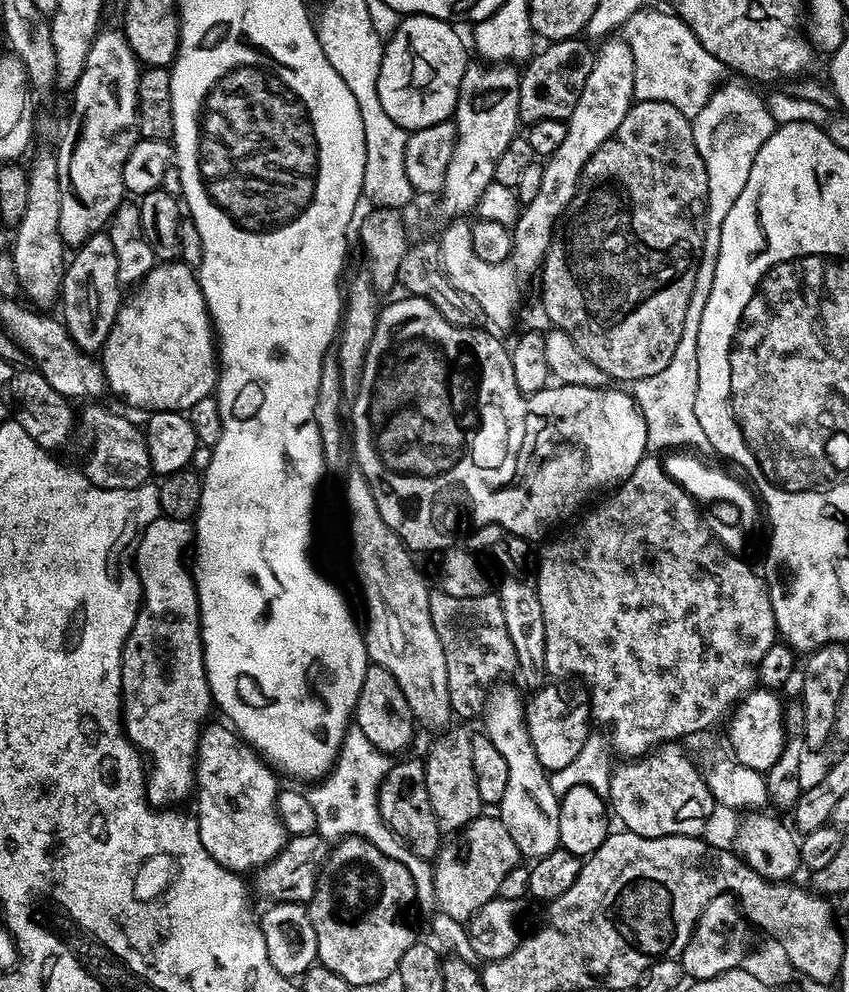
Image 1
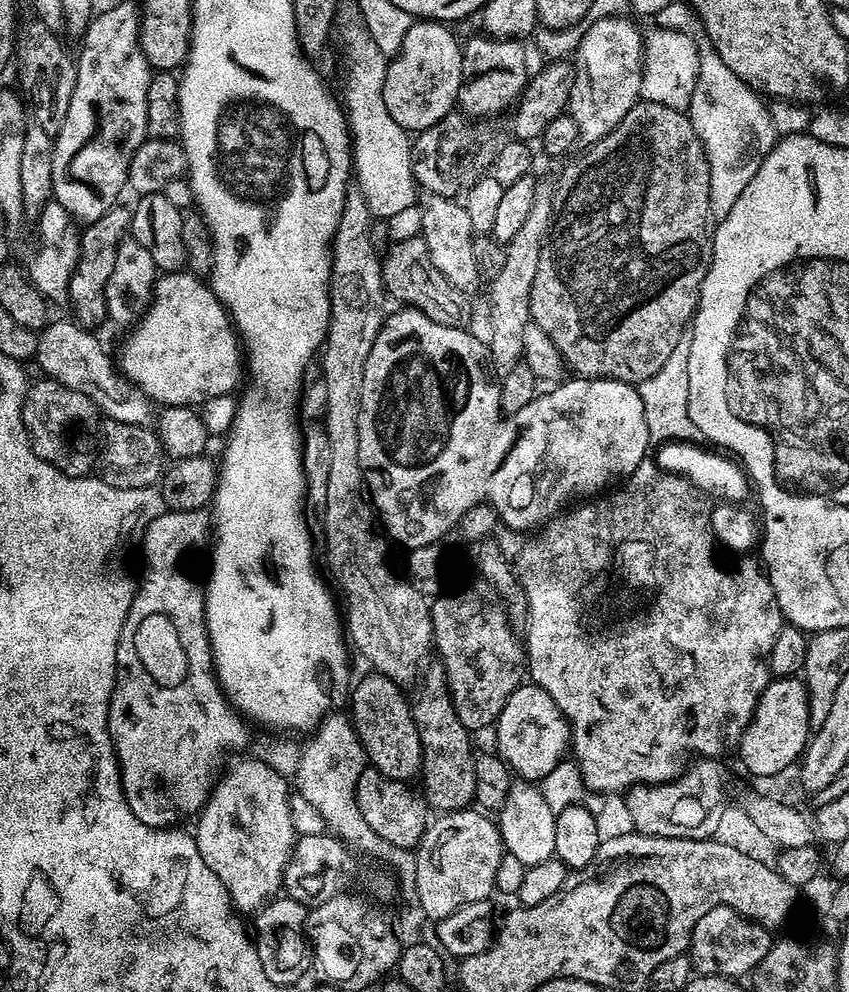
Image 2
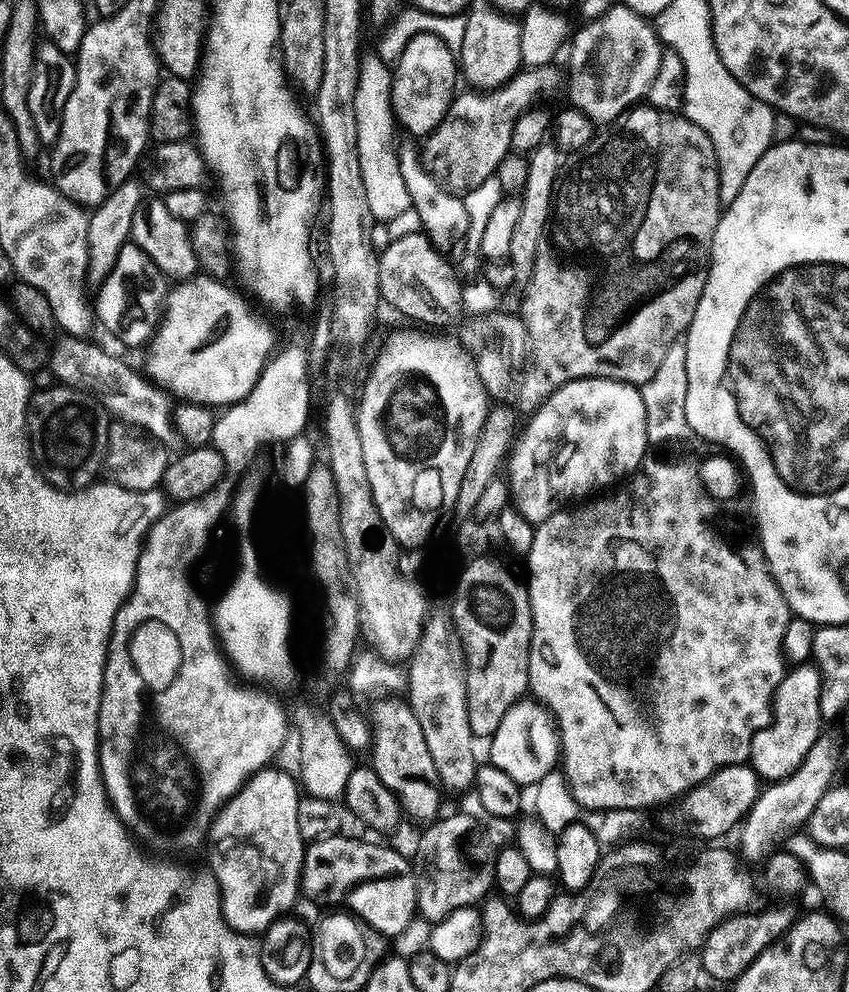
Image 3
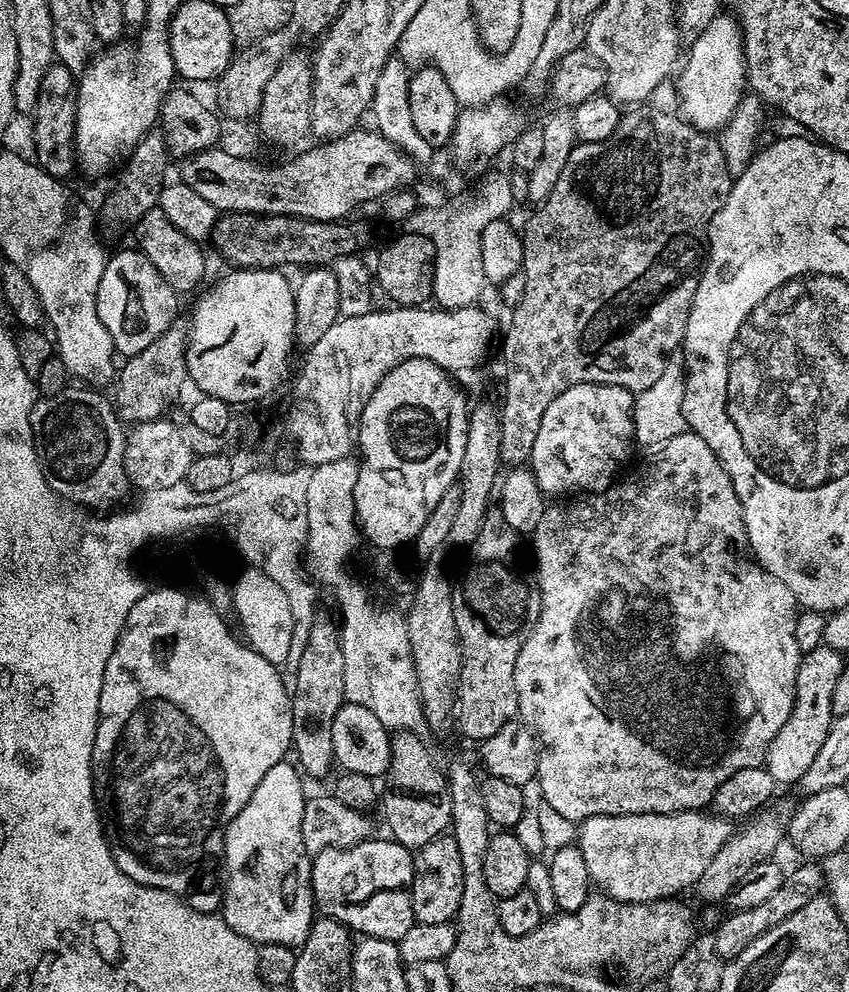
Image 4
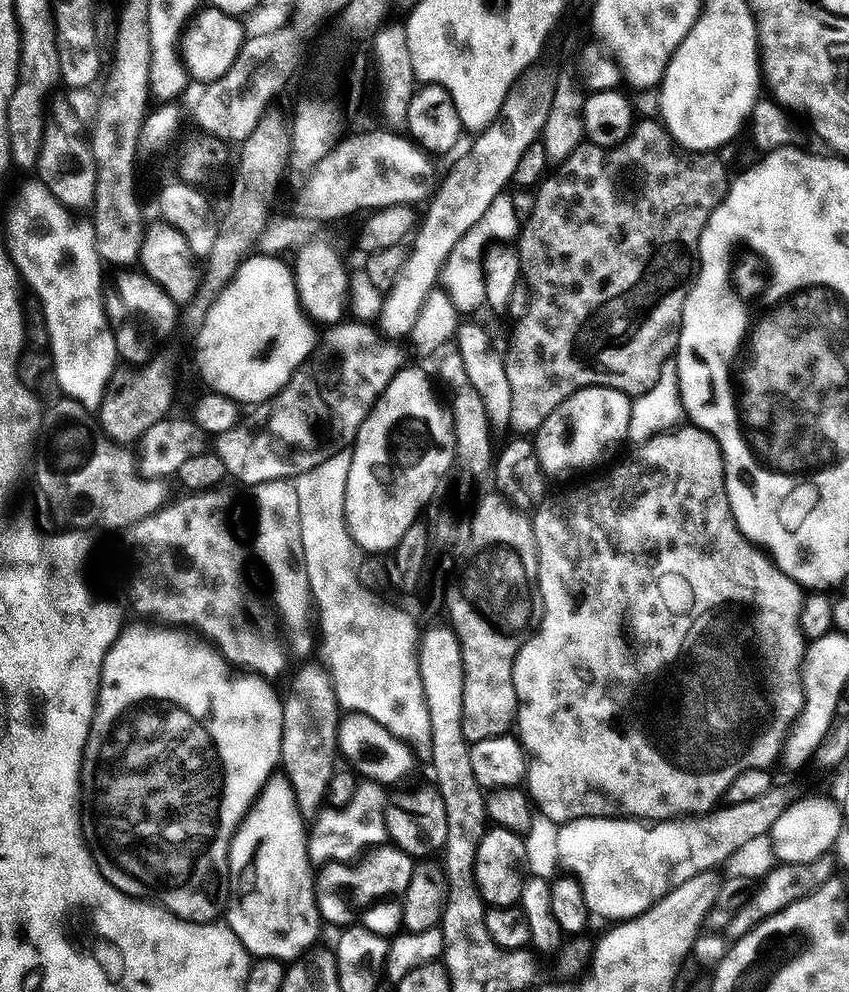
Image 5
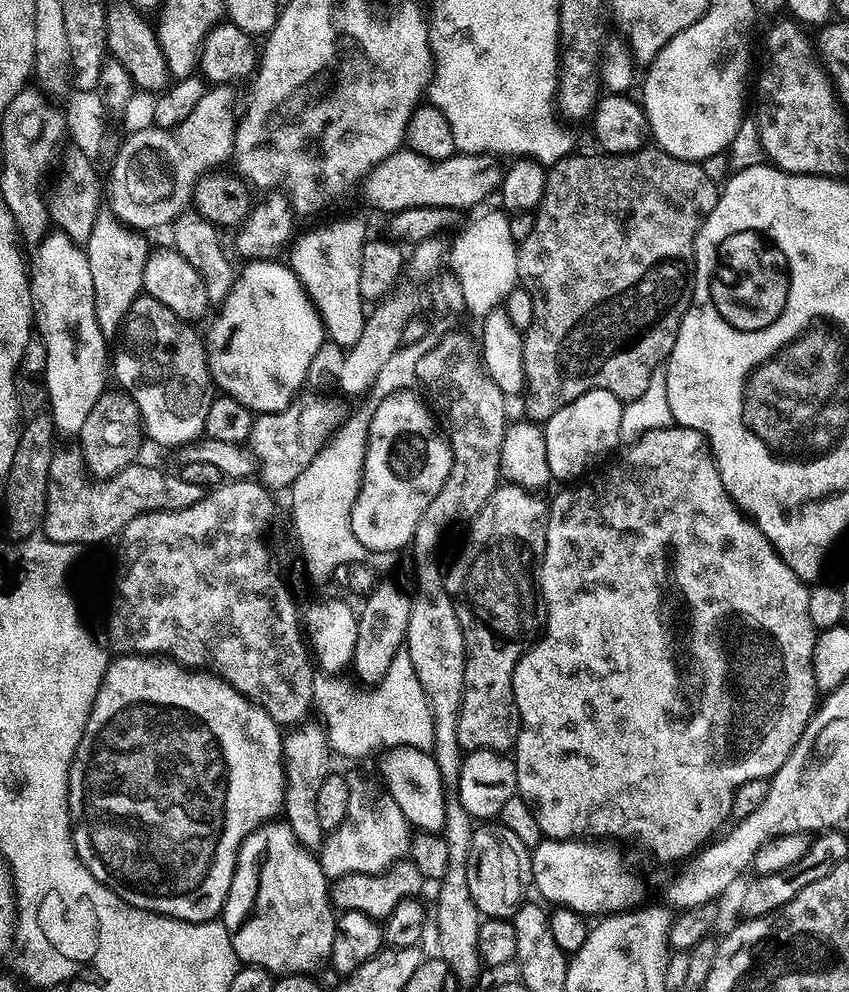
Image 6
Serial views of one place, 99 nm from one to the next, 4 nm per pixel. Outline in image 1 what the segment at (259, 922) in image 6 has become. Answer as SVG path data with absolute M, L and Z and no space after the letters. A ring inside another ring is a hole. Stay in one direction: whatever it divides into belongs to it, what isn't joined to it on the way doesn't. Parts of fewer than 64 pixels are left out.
M212 723L200 729L196 743L194 815L198 834L216 862L237 874L252 874L270 863L286 843L284 823L276 809L277 773L227 723Z

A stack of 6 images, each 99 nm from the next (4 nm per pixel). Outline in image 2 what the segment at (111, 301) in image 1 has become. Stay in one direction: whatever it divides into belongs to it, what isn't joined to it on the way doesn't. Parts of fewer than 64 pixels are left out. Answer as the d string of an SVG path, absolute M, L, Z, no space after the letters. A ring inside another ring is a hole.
M114 206L102 218L98 218L93 224L87 225L80 233L80 253L76 269L72 275L72 287L70 289L71 315L77 324L92 330L95 324L105 323L108 315L106 306L106 282L110 273L114 271L114 258L118 258L118 246L125 239L132 223L132 213L126 207Z

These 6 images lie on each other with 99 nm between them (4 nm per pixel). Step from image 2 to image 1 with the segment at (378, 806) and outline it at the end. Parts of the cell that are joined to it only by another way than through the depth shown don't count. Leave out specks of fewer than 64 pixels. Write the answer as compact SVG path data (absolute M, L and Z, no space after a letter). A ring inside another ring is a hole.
M404 760L401 764L393 763L389 767L386 778L380 786L378 794L378 806L382 818L388 823L388 829L396 836L399 836L401 841L413 852L416 856L421 856L423 860L432 860L442 843L442 833L434 810L430 806L430 794L426 794L426 774L424 773L424 760Z

